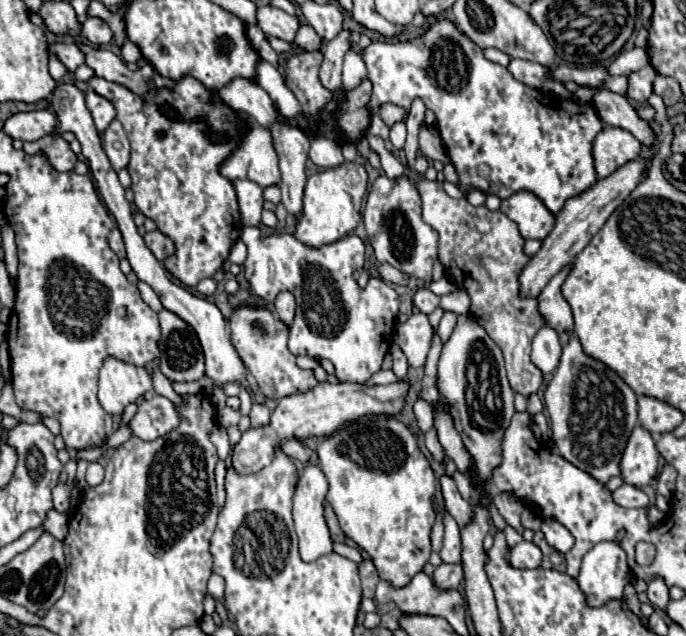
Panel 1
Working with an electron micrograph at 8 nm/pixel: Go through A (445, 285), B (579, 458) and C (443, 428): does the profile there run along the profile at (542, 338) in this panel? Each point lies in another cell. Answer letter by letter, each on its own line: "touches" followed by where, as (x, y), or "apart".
A: apart
B: touches (559, 359)
C: apart

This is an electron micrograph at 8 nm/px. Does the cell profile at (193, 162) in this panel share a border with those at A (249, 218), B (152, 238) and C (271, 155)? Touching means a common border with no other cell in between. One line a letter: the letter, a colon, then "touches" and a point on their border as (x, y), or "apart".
A: touches (237, 202)
B: touches (171, 239)
C: touches (231, 156)

